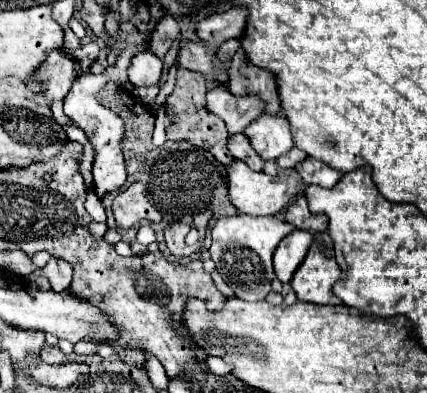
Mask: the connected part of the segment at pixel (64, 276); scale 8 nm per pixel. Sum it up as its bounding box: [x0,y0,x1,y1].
[23,257,73,291]

